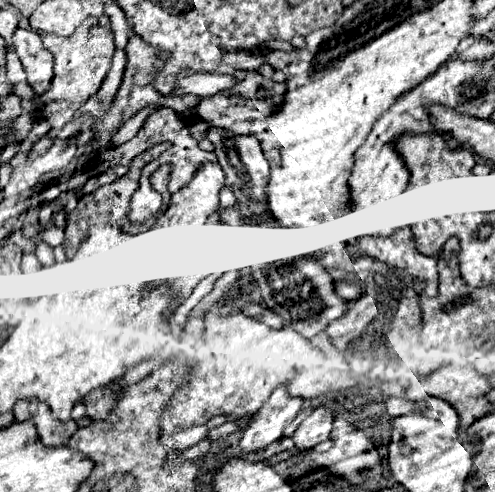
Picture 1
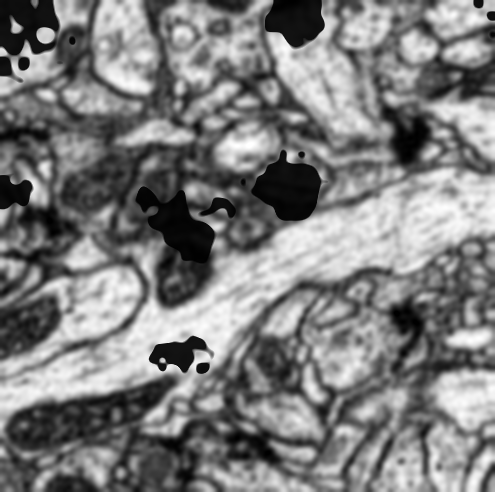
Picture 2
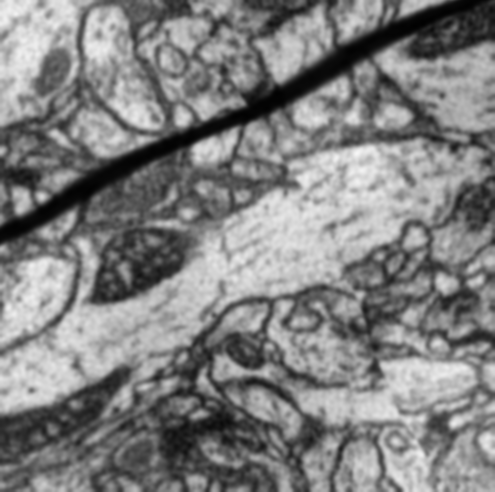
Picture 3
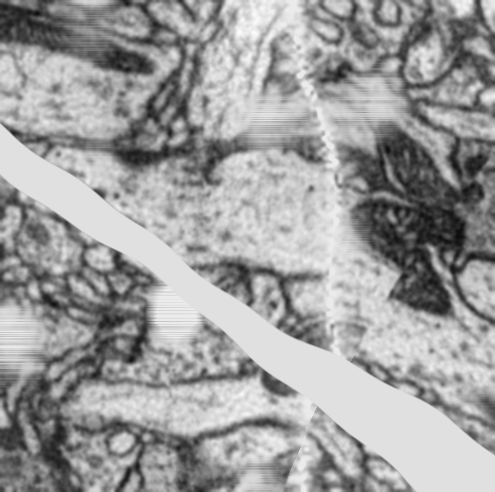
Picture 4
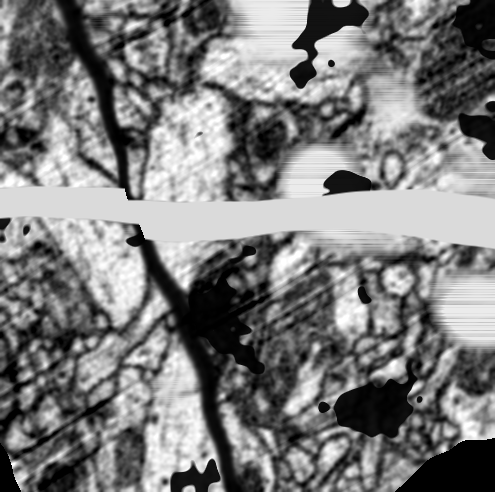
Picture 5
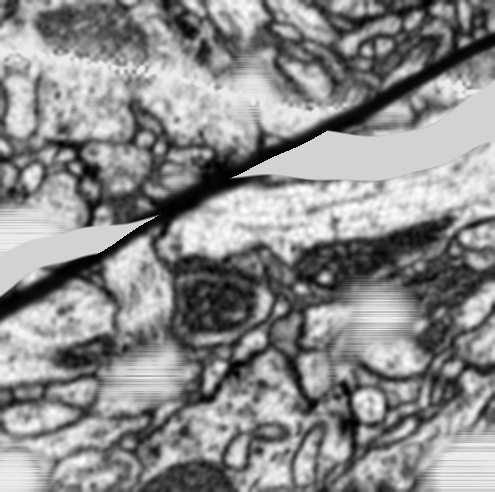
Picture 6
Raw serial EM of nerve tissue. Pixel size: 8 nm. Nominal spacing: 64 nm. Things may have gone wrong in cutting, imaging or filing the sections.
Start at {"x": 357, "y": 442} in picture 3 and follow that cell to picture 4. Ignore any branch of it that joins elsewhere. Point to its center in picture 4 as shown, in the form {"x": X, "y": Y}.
{"x": 162, "y": 489}

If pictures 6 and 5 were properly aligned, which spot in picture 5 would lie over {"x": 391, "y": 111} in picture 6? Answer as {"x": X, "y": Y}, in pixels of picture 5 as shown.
{"x": 156, "y": 354}

